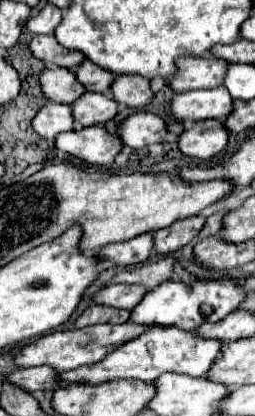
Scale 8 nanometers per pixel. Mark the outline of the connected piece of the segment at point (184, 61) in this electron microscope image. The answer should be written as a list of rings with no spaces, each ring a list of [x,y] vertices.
[[[206,56],[206,58],[178,58],[176,60],[176,74],[170,80],[170,88],[174,92],[188,92],[198,88],[214,88],[222,84],[222,76],[226,72],[228,62]]]

